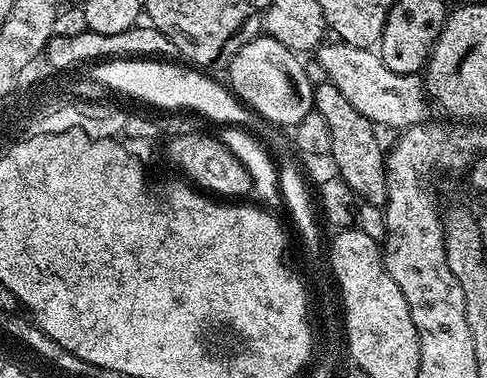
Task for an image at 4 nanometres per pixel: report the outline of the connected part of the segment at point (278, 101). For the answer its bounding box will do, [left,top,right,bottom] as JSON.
[225,34,313,126]

